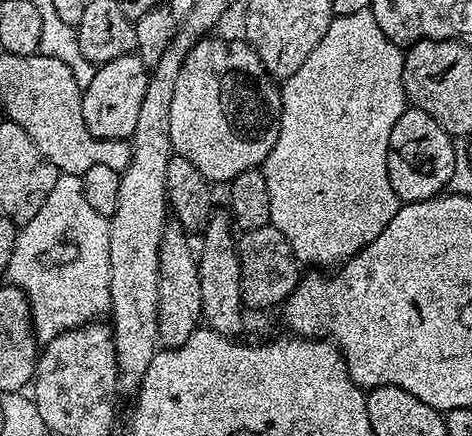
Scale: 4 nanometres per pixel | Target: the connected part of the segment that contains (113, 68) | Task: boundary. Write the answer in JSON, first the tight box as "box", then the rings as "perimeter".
{"box":[83,52,151,139],"perimeter":[[[136,52],[124,54],[110,62],[100,63],[94,72],[94,78],[83,88],[83,120],[95,139],[128,139],[135,132],[135,123],[139,120],[139,108],[143,105],[143,96],[151,70],[143,64]]]}

